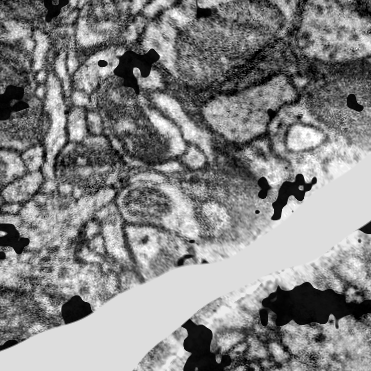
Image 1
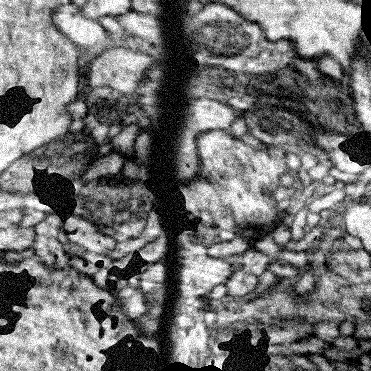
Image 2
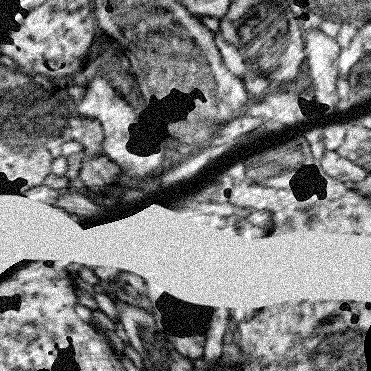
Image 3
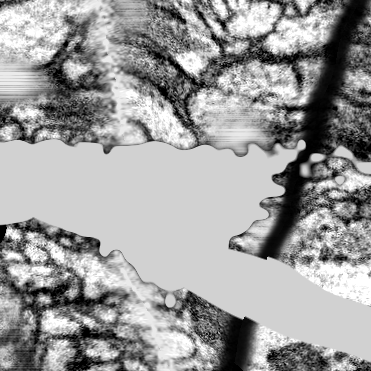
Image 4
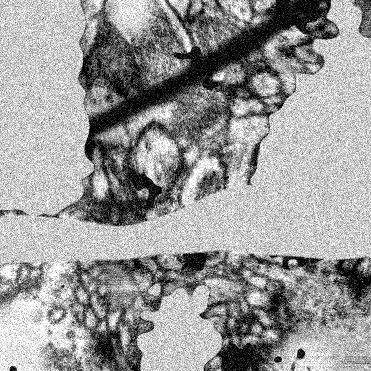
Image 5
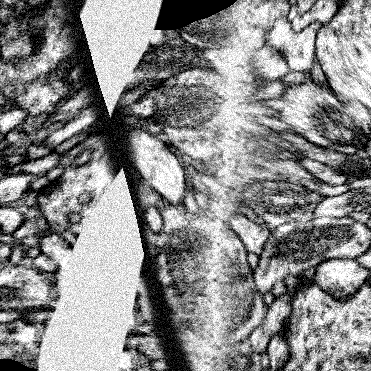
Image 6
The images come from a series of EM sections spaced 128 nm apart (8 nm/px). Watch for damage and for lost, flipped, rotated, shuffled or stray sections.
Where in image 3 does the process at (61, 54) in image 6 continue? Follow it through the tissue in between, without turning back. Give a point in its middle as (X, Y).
(173, 53)

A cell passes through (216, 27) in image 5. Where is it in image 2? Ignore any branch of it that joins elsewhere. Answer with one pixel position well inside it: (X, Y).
(83, 32)

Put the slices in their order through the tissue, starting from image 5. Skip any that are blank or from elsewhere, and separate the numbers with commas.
5, 3, 1, 4, 2, 6

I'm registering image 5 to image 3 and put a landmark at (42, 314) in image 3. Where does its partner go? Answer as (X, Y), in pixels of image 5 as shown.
(51, 339)

